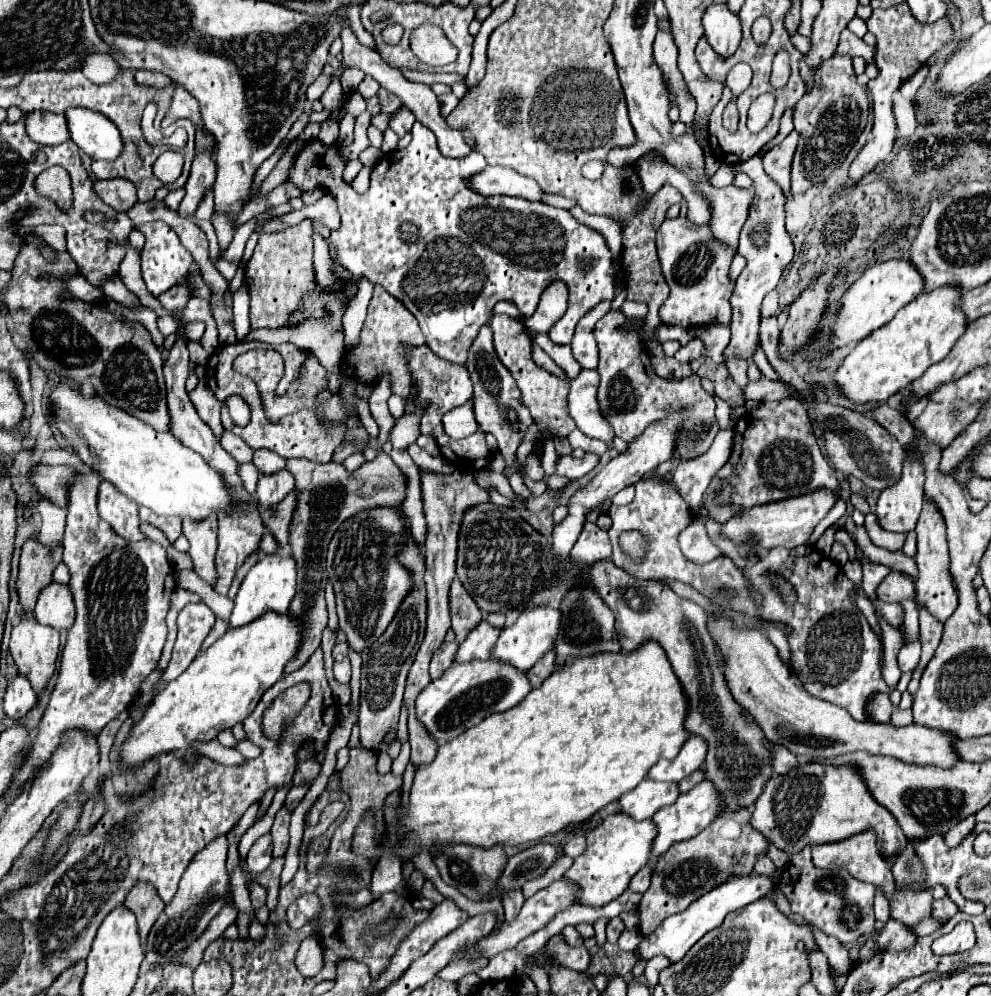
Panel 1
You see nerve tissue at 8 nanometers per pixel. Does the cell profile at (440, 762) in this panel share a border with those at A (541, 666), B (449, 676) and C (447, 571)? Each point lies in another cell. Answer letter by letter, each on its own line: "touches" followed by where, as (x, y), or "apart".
A: touches (545, 677)
B: touches (487, 716)
C: touches (429, 761)

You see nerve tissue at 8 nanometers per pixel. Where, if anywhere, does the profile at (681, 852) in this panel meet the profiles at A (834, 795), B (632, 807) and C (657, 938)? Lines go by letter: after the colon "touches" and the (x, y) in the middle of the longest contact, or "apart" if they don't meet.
A: touches (756, 829)
B: apart
C: touches (696, 900)

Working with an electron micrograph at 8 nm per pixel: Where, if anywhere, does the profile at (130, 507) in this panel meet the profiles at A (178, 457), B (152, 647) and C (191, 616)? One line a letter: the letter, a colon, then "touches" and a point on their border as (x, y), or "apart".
A: touches (120, 492)
B: touches (109, 523)
C: apart

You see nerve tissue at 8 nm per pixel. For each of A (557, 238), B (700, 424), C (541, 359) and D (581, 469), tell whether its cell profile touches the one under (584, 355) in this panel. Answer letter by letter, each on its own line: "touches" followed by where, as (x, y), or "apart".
A: touches (585, 314)
B: touches (595, 337)
C: apart
D: apart

